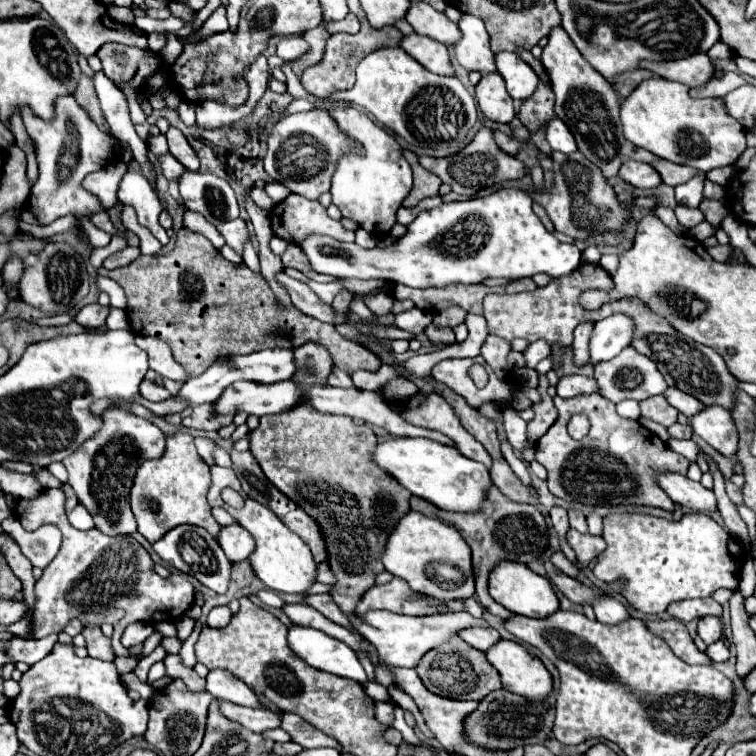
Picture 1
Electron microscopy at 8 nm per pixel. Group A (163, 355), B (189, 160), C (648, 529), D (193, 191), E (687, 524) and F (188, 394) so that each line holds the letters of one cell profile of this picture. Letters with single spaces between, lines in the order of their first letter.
A
B
C E
D
F

